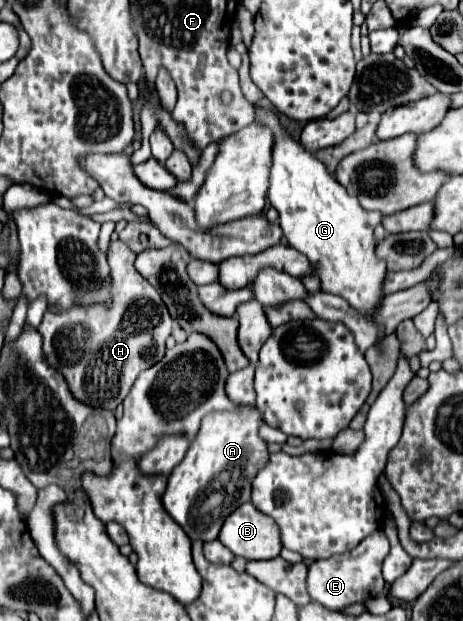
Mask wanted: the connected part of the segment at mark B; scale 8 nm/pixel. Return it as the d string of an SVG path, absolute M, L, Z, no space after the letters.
M243 503L225 519L219 541L245 559L273 559L283 547L275 521L257 511L253 503Z

